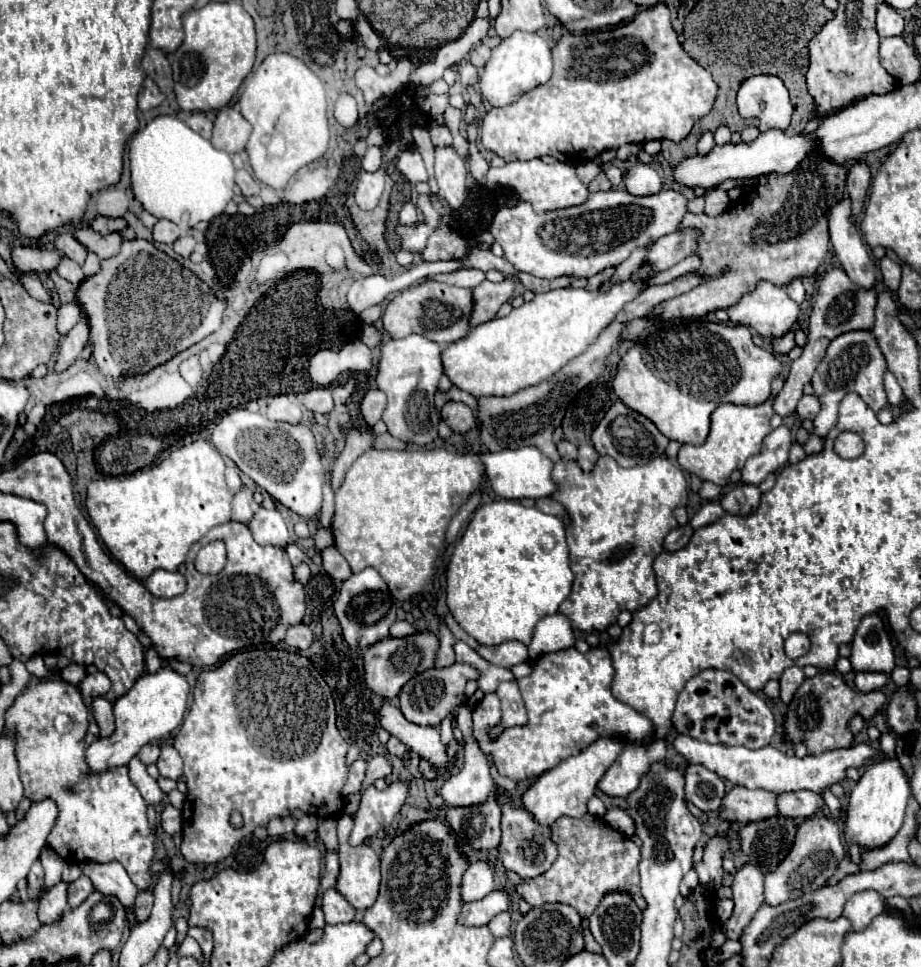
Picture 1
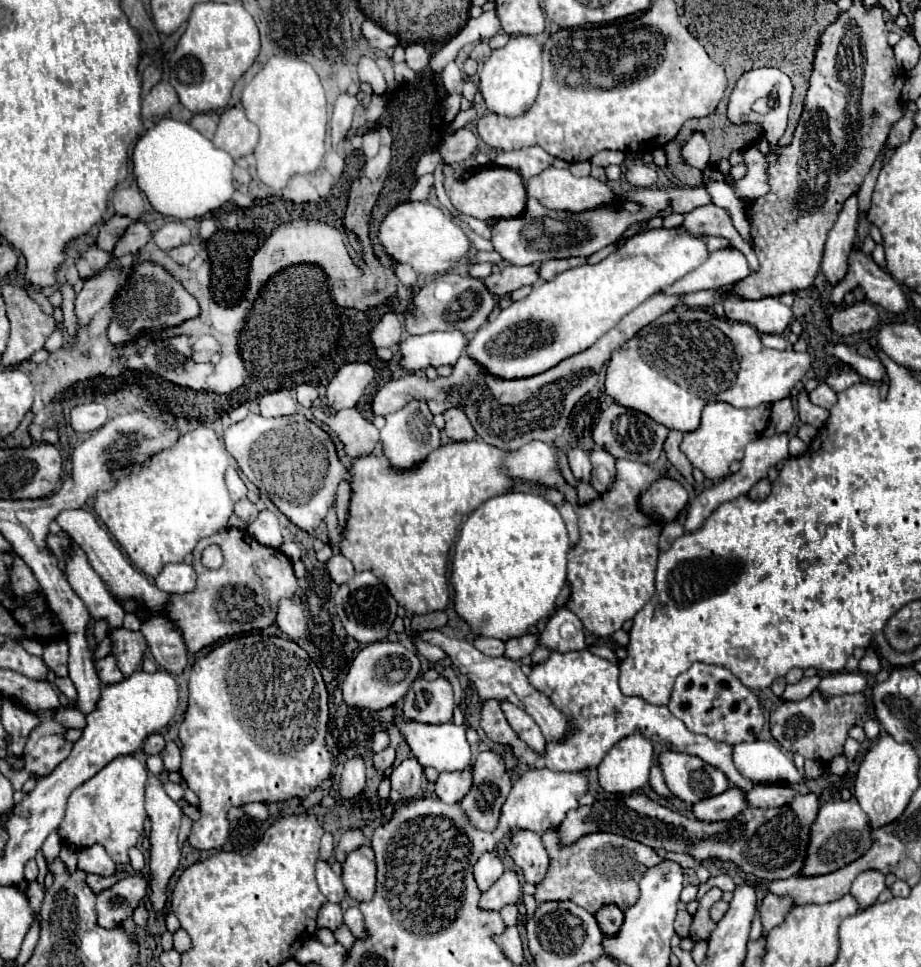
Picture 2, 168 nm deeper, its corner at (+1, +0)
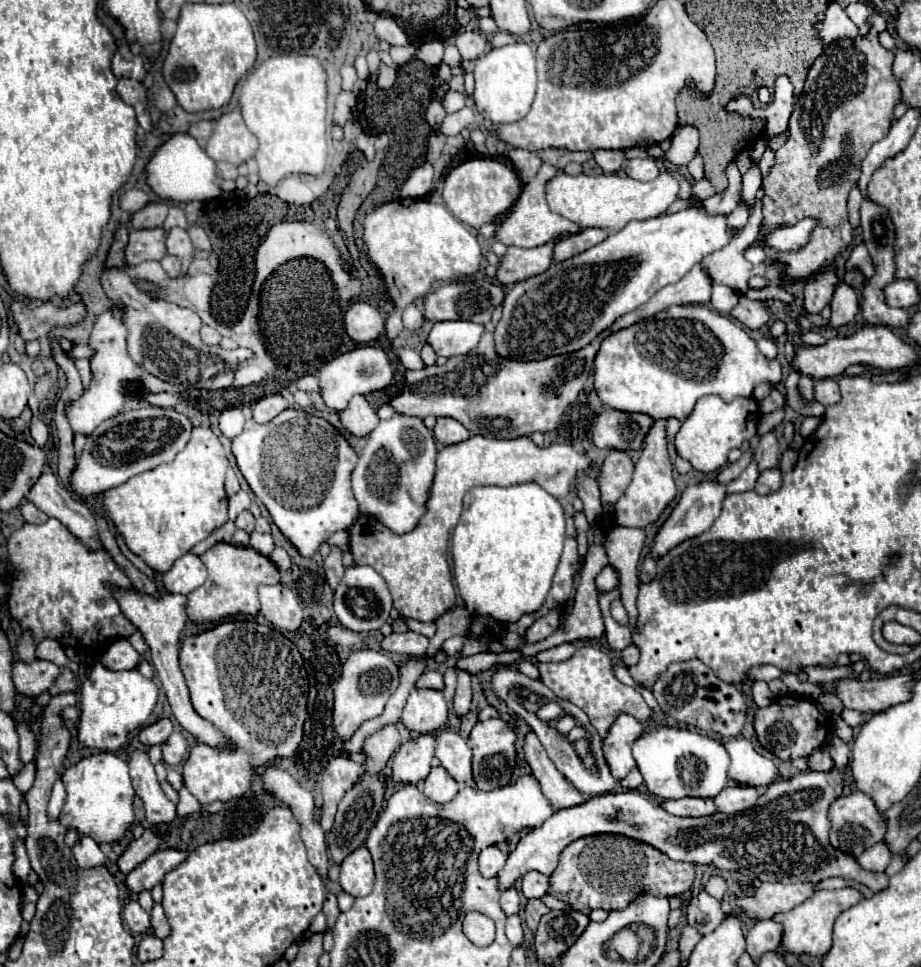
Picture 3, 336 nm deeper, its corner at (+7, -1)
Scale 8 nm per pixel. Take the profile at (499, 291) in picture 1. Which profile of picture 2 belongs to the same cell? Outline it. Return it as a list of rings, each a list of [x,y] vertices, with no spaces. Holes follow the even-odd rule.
[[[506,265],[500,273],[484,279],[486,287],[496,297],[508,295],[522,285],[538,285],[538,281],[540,281],[540,275],[538,275],[538,267],[534,265],[522,265],[522,267]]]

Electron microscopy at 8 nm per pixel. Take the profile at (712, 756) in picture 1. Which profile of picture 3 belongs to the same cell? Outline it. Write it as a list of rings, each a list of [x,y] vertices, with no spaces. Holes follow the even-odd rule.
[[[594,646],[578,648],[574,652],[574,656],[564,660],[564,662],[558,662],[558,664],[536,664],[536,666],[540,670],[540,682],[544,686],[548,686],[558,698],[568,700],[568,702],[576,704],[578,708],[582,708],[588,714],[592,726],[596,728],[596,732],[600,734],[602,740],[606,738],[610,726],[616,722],[616,718],[620,714],[630,714],[638,722],[646,722],[652,716],[652,710],[644,702],[642,694],[636,688],[626,686],[620,680],[616,680],[616,676],[612,674],[610,658],[602,650],[598,650]]]

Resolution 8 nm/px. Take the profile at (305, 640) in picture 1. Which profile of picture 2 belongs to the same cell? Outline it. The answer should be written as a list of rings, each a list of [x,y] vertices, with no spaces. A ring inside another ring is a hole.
[[[280,599],[276,623],[282,629],[282,633],[286,633],[292,641],[300,639],[306,633],[306,627],[308,627],[304,609],[294,599]]]

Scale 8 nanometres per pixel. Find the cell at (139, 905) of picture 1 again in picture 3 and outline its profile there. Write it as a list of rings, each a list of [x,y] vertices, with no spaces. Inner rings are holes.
[[[132,898],[132,900],[126,904],[126,908],[124,908],[124,912],[122,912],[122,920],[124,920],[124,924],[126,924],[132,932],[142,932],[142,934],[146,934],[148,928],[150,928],[150,918],[148,918],[146,910],[138,904],[136,898]]]

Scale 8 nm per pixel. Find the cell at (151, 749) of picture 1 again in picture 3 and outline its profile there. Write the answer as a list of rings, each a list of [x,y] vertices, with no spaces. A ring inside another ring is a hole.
[[[158,720],[152,726],[142,728],[138,738],[146,748],[150,748],[150,746],[156,746],[156,744],[164,744],[170,734],[172,734],[172,722],[170,720]]]

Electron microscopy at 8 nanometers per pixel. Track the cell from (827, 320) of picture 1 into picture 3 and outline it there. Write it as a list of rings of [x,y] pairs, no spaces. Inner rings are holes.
[[[774,432],[762,434],[760,444],[758,444],[756,452],[754,452],[754,458],[758,462],[760,472],[778,466],[778,460],[780,460],[780,444],[778,444],[778,438],[776,438]]]

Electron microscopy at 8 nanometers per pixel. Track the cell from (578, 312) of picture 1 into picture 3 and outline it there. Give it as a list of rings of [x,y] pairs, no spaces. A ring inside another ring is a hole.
[[[692,206],[670,216],[648,218],[646,222],[630,222],[630,226],[610,234],[604,242],[592,246],[580,256],[574,256],[560,264],[552,264],[544,274],[516,282],[508,290],[504,298],[502,318],[494,330],[498,356],[506,360],[532,362],[544,360],[548,356],[572,354],[588,346],[602,330],[612,326],[614,320],[642,306],[664,286],[678,282],[704,256],[726,246],[734,234],[736,232],[732,232],[726,224],[726,216],[710,216],[700,206]]]

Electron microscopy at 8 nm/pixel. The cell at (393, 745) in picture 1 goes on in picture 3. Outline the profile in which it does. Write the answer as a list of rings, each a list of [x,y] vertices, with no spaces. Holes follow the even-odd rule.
[[[334,758],[328,762],[322,778],[322,796],[324,796],[324,814],[320,826],[324,832],[332,830],[334,810],[342,796],[364,778],[364,766],[352,762],[350,758]]]

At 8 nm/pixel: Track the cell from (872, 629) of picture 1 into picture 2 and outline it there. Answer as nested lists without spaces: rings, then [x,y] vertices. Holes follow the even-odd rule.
[[[866,649],[866,655],[860,659],[860,671],[876,675],[880,671],[880,659],[872,649]]]

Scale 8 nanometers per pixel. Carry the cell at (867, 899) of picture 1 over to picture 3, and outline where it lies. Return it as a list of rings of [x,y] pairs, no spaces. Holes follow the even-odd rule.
[[[878,842],[878,844],[870,846],[870,850],[866,850],[858,858],[858,864],[868,872],[884,872],[888,862],[890,862],[890,850],[884,842]]]

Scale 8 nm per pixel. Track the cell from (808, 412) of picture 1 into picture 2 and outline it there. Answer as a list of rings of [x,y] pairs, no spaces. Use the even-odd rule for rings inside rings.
[[[818,383],[818,387],[810,393],[810,401],[818,407],[824,407],[824,409],[830,409],[836,401],[838,401],[838,395],[832,391],[830,385],[826,383]]]

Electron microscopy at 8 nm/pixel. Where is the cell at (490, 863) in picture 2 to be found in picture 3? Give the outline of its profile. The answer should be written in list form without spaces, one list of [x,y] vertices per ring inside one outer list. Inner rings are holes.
[[[488,846],[486,850],[480,852],[480,858],[478,858],[480,874],[484,878],[494,878],[498,870],[504,866],[504,862],[506,862],[506,854],[500,852],[496,846]]]

